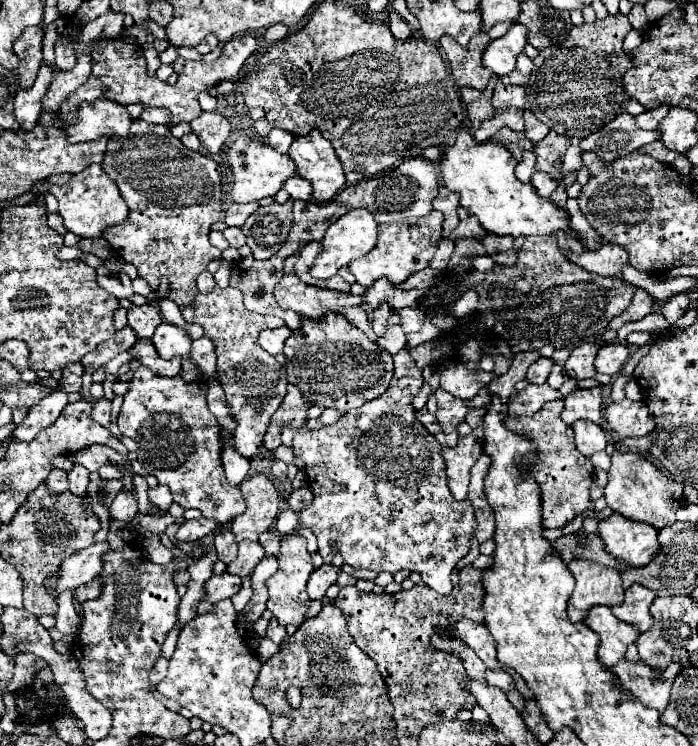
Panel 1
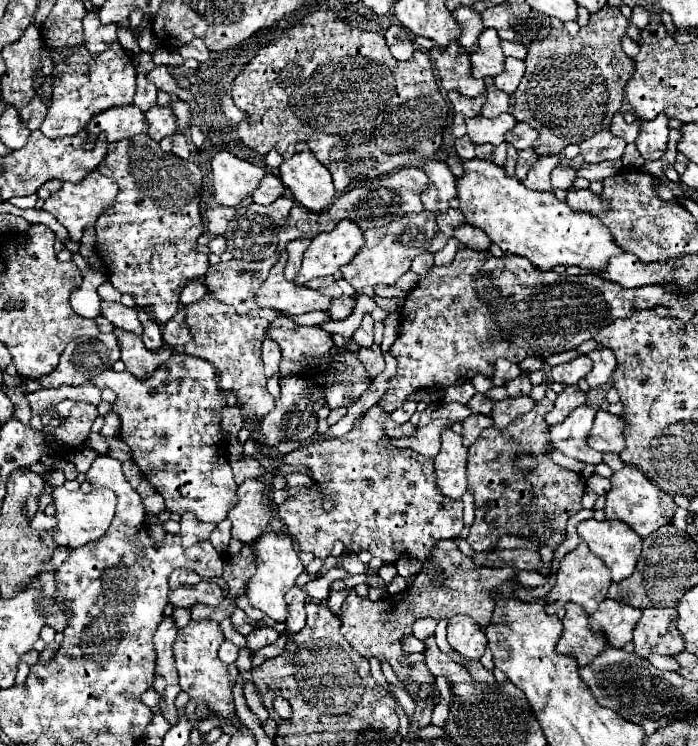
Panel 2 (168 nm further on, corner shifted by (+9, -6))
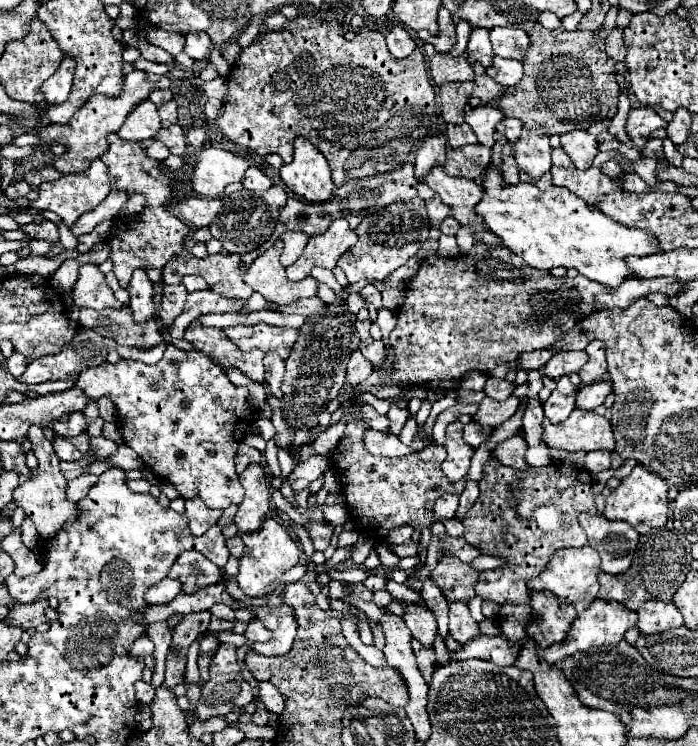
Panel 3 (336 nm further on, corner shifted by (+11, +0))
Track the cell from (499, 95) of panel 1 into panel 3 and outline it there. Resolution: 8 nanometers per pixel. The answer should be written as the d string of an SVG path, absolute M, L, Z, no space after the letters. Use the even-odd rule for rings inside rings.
M475 63L473 69L475 69L475 91L473 91L471 99L469 99L469 105L471 107L497 105L497 101L501 99L503 87L485 73L485 67L483 65L477 65Z

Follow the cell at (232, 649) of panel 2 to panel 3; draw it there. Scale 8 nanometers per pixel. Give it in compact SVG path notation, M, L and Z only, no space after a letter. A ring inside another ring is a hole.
M229 643L219 645L213 657L211 679L201 687L201 699L195 707L195 715L201 721L225 715L233 707L243 707L253 701L253 691L237 665L237 649Z

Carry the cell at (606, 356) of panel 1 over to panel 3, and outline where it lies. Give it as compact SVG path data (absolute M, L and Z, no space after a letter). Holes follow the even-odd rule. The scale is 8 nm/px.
M591 341L585 349L589 353L589 363L579 371L579 377L585 385L595 383L605 377L607 373L607 361L605 361L605 345L601 341Z

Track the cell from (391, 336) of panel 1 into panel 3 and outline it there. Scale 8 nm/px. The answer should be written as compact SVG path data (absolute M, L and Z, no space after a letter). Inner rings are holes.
M355 349L351 353L349 363L347 363L347 381L345 381L345 387L359 385L365 377L369 377L371 371L373 371L373 365L363 357L363 353L359 349Z

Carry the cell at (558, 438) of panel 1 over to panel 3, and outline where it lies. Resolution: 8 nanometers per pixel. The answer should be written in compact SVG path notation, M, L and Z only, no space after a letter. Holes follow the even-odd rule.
M491 455L483 465L483 477L479 481L481 495L463 521L465 541L479 547L485 555L507 559L507 565L483 571L481 581L475 585L477 595L499 605L529 603L531 593L527 589L527 581L541 575L553 553L563 547L583 547L587 543L577 517L583 511L595 513L591 485L593 477L581 467L547 465L517 471L501 465Z

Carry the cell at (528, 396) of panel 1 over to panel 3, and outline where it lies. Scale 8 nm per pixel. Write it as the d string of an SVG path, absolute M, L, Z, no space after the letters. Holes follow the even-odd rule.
M513 395L509 399L505 399L505 401L495 401L491 397L485 397L479 403L479 409L473 415L473 419L483 427L493 427L495 429L517 411L519 403L521 403L521 399L513 397Z

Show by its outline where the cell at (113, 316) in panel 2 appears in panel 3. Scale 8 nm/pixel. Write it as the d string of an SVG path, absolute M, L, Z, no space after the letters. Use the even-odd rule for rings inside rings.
M83 265L79 269L79 279L73 287L73 303L77 307L91 307L97 311L125 307L115 299L113 291L105 283L105 275L97 269L97 265Z

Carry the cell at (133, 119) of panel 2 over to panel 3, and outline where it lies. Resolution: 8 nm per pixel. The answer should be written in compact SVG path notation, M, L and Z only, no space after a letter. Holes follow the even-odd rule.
M145 99L137 103L133 111L125 117L117 135L131 141L143 141L143 139L153 137L159 129L161 129L161 123L159 123L157 107L149 99Z

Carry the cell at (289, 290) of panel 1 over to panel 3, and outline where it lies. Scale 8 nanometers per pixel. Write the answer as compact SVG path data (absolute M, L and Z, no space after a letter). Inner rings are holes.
M279 239L251 263L245 273L245 283L275 305L289 305L303 297L313 297L317 293L317 281L313 277L305 277L297 283L289 281L285 277L285 267L279 263L281 251L283 241Z

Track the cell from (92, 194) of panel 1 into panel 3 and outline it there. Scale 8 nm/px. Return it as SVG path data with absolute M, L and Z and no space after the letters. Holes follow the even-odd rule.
M95 159L91 163L91 169L87 169L85 173L79 173L79 175L61 175L61 179L53 181L53 183L41 183L39 185L39 199L31 201L29 205L37 207L41 211L49 209L49 211L57 213L63 219L63 223L67 227L71 227L83 213L95 209L109 195L109 191L111 191L111 187L109 187L109 171L107 171L103 161Z

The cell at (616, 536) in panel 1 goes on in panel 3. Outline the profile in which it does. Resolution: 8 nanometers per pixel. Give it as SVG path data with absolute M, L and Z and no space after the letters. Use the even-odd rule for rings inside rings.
M581 513L579 525L585 529L589 545L601 555L601 569L605 573L619 575L629 569L639 541L639 533L629 523Z

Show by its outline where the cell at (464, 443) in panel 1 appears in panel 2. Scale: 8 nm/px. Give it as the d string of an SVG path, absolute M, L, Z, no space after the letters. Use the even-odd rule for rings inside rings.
M451 429L443 431L441 451L435 457L435 475L441 493L451 499L461 499L461 495L467 491L467 455L463 437Z

